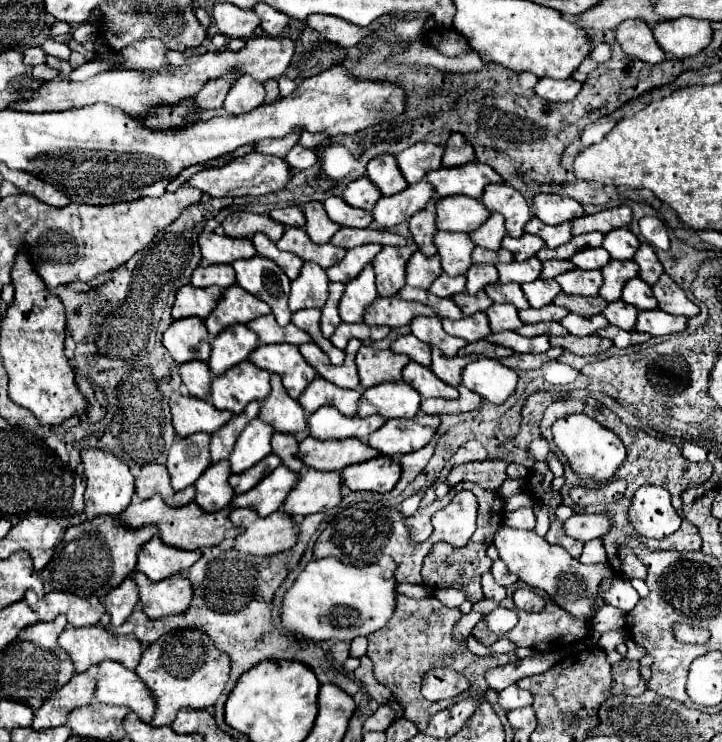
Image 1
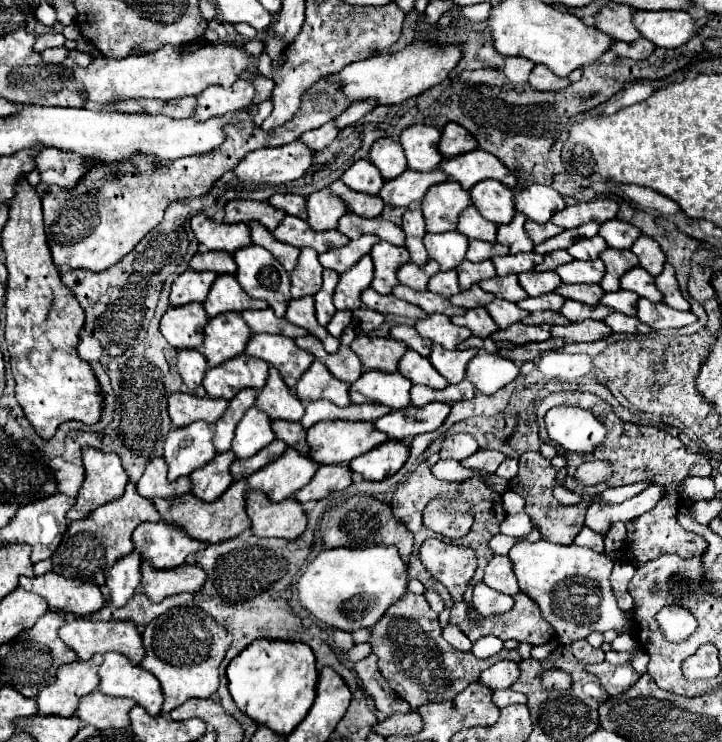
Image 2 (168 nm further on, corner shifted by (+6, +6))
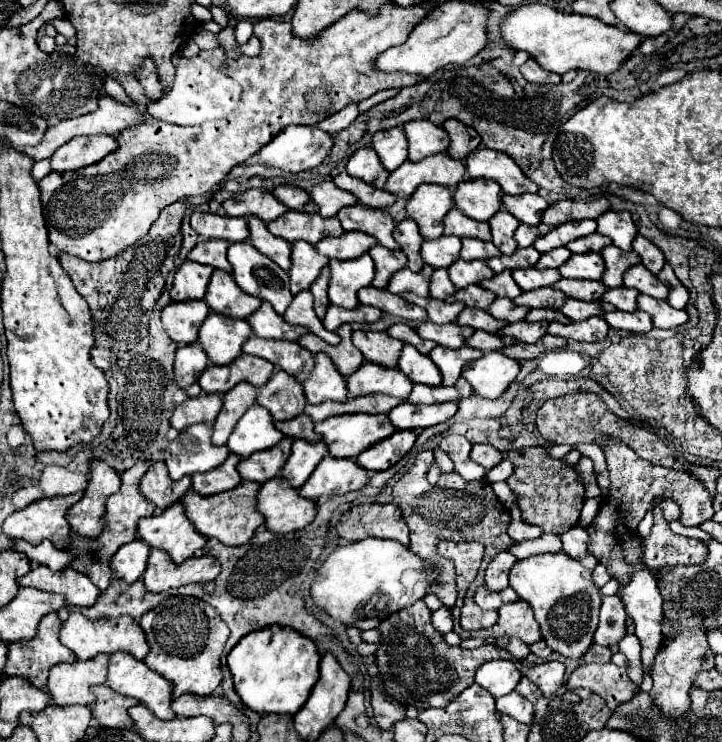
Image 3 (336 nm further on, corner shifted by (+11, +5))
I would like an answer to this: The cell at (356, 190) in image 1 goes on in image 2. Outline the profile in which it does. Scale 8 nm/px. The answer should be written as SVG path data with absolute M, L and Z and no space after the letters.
M358 160L342 174L342 182L358 192L378 194L384 184L384 178L370 160Z

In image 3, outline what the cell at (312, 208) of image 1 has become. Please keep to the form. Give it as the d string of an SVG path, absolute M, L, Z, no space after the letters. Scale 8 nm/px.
M323 181L323 183L315 185L309 191L309 197L319 207L319 215L325 217L325 219L335 217L337 211L355 203L355 197L349 195L347 191L343 191L343 189L337 189L333 185L333 181Z

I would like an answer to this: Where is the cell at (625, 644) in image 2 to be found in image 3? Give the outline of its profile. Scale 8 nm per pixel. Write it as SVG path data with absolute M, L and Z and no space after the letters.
M625 635L617 643L617 647L631 661L629 675L631 675L631 681L635 681L635 685L639 685L641 683L641 645L639 645L639 639L635 635Z

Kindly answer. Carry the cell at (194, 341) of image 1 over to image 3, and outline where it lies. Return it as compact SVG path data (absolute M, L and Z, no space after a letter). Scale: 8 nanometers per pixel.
M185 301L185 303L169 303L161 311L161 323L167 335L177 345L191 345L197 341L199 325L209 315L209 307L205 301Z

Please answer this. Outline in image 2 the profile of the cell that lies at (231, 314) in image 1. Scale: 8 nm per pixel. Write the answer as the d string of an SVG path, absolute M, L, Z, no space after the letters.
M218 274L204 302L204 308L210 318L222 312L244 312L248 308L262 310L266 306L268 306L266 300L256 300L246 296L246 292L242 292L240 284L232 274Z

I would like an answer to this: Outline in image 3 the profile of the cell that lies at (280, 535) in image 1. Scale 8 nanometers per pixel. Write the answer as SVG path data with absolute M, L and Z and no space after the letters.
M273 477L267 483L261 485L257 493L257 511L265 517L265 527L273 533L289 533L289 531L299 531L307 527L315 519L315 501L301 499L297 489L289 487L285 479Z

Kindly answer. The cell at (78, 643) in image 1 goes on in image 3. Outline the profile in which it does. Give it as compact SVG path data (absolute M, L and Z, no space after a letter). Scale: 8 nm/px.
M71 613L69 619L61 625L59 641L65 647L69 647L77 655L77 659L91 659L97 653L107 653L109 655L109 653L115 653L115 651L125 651L125 653L131 653L135 659L145 659L145 655L149 653L145 633L131 617L91 621L87 617L83 617L81 613Z

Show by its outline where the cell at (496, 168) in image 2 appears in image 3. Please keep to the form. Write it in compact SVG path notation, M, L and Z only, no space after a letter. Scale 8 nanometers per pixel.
M475 149L465 157L467 177L469 179L493 179L497 181L507 195L537 193L539 187L523 175L511 157L501 151Z

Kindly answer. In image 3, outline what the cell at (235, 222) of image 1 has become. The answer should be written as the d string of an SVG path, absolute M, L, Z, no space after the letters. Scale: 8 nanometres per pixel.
M249 189L235 193L223 203L225 215L229 217L259 217L263 223L269 223L277 217L281 217L287 209L281 205L269 191L263 189Z

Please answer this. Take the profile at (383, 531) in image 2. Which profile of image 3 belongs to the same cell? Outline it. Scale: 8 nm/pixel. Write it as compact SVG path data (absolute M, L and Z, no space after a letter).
M369 503L351 507L337 523L337 535L341 541L359 541L367 537L395 539L401 545L409 545L409 529L401 517L401 511L393 503Z

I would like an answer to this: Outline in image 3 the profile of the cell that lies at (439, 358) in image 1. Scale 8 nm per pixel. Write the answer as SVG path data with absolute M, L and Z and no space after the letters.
M439 345L429 353L429 357L433 359L433 363L439 367L439 371L443 375L443 385L447 385L447 387L455 385L455 381L461 375L461 369L467 363L479 359L481 355L483 353L479 349L471 349L471 347L461 347L461 349L453 351L453 349L445 349Z

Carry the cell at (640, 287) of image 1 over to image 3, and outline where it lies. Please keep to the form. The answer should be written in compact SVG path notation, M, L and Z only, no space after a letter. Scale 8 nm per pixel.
M635 265L625 273L625 287L637 289L643 295L649 295L653 299L667 299L669 287L663 285L653 273L649 273L643 265Z

